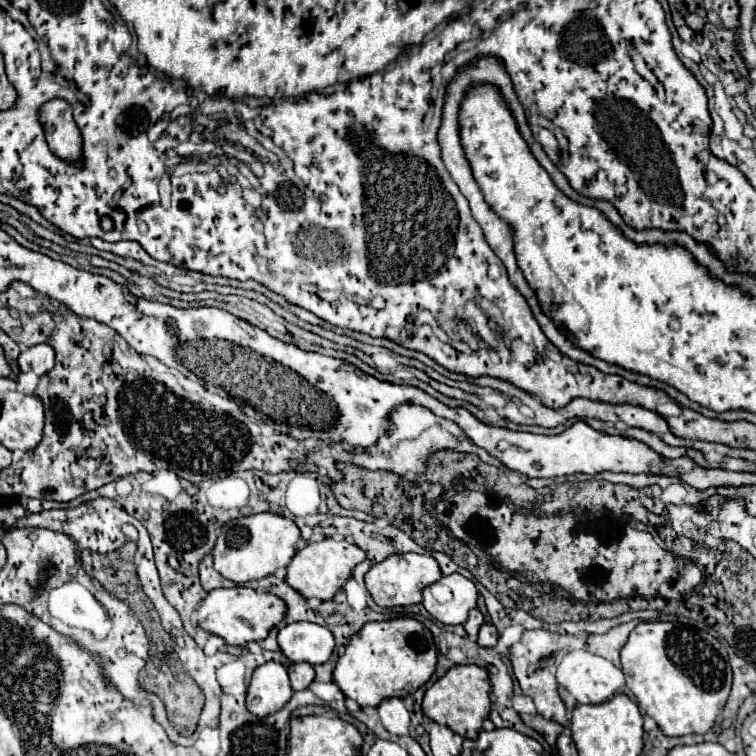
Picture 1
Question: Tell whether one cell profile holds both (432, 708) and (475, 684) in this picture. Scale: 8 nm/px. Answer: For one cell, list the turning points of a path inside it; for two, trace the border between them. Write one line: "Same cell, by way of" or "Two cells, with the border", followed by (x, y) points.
Same cell, by way of (453, 700)

